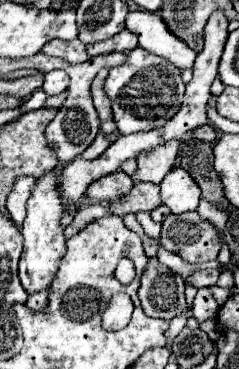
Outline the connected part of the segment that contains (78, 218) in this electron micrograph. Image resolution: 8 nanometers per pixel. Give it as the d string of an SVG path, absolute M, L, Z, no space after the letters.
M90 204L90 206L80 208L80 210L76 212L72 224L64 228L66 240L72 238L72 236L76 236L76 232L80 232L86 224L90 224L90 222L102 218L102 216L108 216L108 214L112 214L112 212L108 212L108 206L106 206L106 204Z

